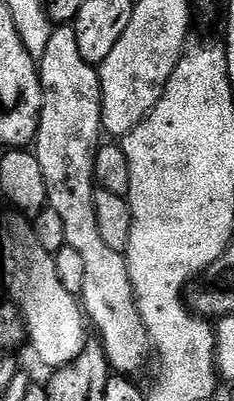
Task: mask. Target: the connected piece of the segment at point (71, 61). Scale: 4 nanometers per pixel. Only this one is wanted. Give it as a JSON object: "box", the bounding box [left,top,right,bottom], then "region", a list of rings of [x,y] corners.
{"box":[32,23,152,375],"region":[[[62,23],[54,28],[54,30],[52,31],[52,39],[48,39],[48,47],[37,58],[37,63],[38,63],[38,74],[40,75],[40,83],[42,84],[42,115],[40,117],[40,123],[38,124],[38,136],[37,136],[36,140],[33,142],[32,151],[40,159],[40,168],[42,168],[44,171],[44,184],[46,184],[46,186],[48,187],[48,199],[46,200],[46,203],[47,203],[47,206],[52,211],[57,211],[60,214],[60,220],[64,222],[64,239],[66,240],[66,244],[71,245],[73,247],[73,249],[75,249],[76,252],[78,252],[79,255],[83,259],[83,262],[84,262],[84,291],[80,295],[81,306],[85,310],[85,315],[88,318],[89,324],[91,326],[93,326],[94,329],[95,329],[95,327],[98,328],[98,333],[96,333],[96,335],[97,335],[97,338],[101,341],[103,347],[106,348],[106,358],[108,358],[110,361],[111,370],[113,370],[113,372],[118,375],[135,375],[134,373],[140,372],[141,369],[144,368],[145,365],[149,363],[149,361],[151,364],[152,346],[150,344],[150,335],[144,325],[144,319],[140,319],[140,307],[136,303],[136,291],[132,291],[132,275],[128,275],[128,263],[126,262],[126,258],[125,258],[125,256],[123,256],[123,254],[117,253],[116,251],[112,251],[112,247],[108,247],[108,243],[104,243],[104,239],[100,235],[100,226],[98,224],[98,221],[96,220],[96,199],[94,198],[94,195],[96,192],[96,182],[94,179],[94,164],[96,163],[96,155],[98,154],[98,147],[99,147],[99,145],[103,144],[103,141],[104,141],[104,130],[102,128],[102,88],[100,87],[100,75],[98,74],[97,68],[95,68],[95,66],[90,65],[88,63],[88,59],[84,59],[84,55],[80,55],[80,46],[78,46],[78,43],[76,40],[76,31],[74,30],[73,24],[70,24],[70,23]]]}

